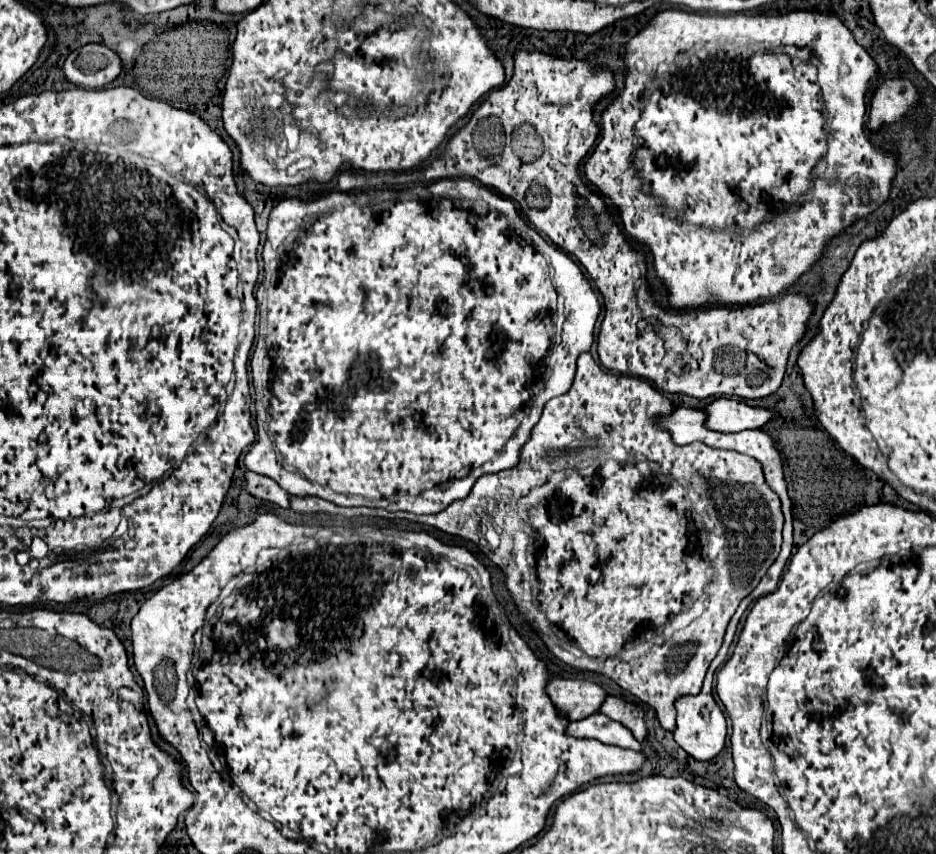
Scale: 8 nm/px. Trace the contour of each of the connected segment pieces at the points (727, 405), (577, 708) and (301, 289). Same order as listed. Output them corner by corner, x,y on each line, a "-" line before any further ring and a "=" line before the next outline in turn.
718,397
708,403
704,409
706,421
704,425
712,431
744,431
744,429
760,429
774,415
762,407
750,407
730,397
=
556,677
548,683
546,693
556,703
560,713
568,713
570,721
578,721
596,713
606,699
606,691
588,679
=
442,179
436,183
404,187
400,191
334,191
310,203
284,199
270,213
262,257
264,279
256,289
260,327
250,361
258,411
258,437
246,453
244,463
250,471
268,475
292,495
316,495
346,507
366,505
424,515
440,513
452,501
464,499
478,477
512,469
518,463
520,447
542,415
544,403
570,389
576,359
590,349
594,341
594,323
600,313
598,295
584,279
580,267
564,251
546,243
546,239
522,219
510,199
492,193
488,187
470,179

